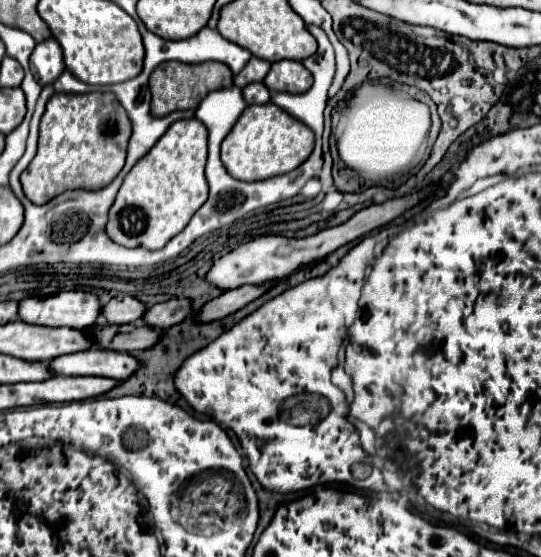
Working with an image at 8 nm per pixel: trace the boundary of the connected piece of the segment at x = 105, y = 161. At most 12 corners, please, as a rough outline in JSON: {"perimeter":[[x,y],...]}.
{"perimeter":[[59,94],[23,192],[45,204],[97,190],[131,136],[115,94]]}

